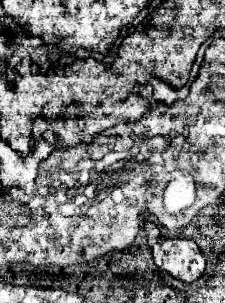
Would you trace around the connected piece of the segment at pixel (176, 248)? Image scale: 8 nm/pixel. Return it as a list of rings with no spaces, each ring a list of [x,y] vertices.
[[[146,224],[144,228],[148,232],[148,242],[158,268],[182,282],[194,282],[204,274],[206,258],[194,240],[162,238],[154,224]]]

